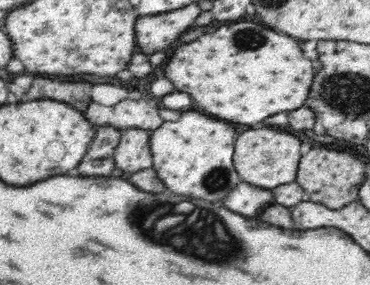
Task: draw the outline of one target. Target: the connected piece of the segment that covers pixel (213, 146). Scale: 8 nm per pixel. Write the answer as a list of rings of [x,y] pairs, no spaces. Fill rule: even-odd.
[[[184,112],[180,120],[164,122],[152,132],[150,148],[154,154],[153,168],[174,194],[218,202],[220,198],[226,198],[236,182],[240,182],[238,172],[232,168],[234,138],[236,130],[230,124],[208,118],[200,112]]]

